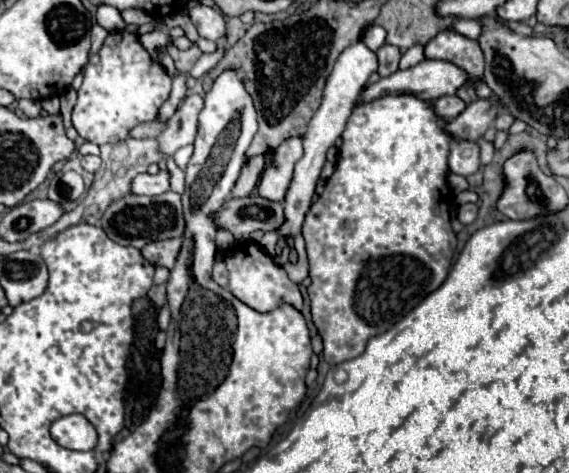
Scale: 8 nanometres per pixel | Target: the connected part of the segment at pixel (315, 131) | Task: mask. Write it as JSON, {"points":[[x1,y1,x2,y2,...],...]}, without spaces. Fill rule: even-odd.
{"points":[[357,42,353,46,349,46,337,60,331,76,327,78,327,86,325,86,325,94,323,94,323,102,319,106,319,110,315,112,315,116,309,122,307,132,303,134,303,146,305,146,305,154,303,158,295,164,295,174,293,180,287,188,285,200,283,200,283,208,285,208,285,224,281,224,281,228,277,228,277,232,265,232,265,236,261,238,261,248,267,254,273,254,275,244,279,238,295,238,301,232,301,224,305,220,307,210,311,208,311,200,315,194,315,182,321,174,321,168,325,164,325,154,327,150,335,144,335,140,341,136,345,122,355,106,355,100,359,96,359,92,363,90,363,86,367,84,367,78,377,70,377,56,375,52,371,52,363,42]]}

